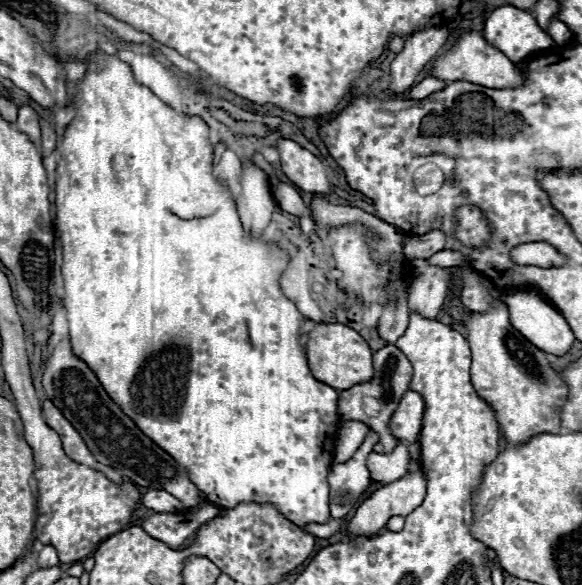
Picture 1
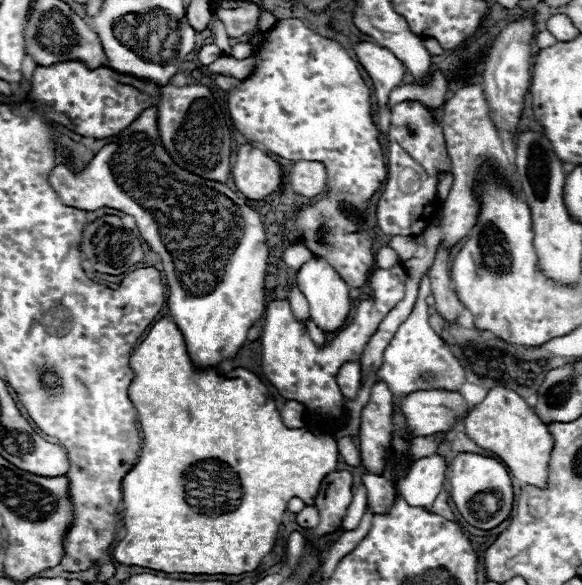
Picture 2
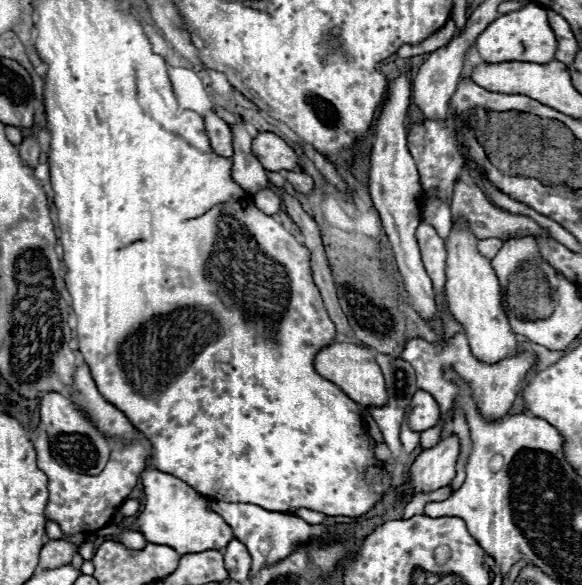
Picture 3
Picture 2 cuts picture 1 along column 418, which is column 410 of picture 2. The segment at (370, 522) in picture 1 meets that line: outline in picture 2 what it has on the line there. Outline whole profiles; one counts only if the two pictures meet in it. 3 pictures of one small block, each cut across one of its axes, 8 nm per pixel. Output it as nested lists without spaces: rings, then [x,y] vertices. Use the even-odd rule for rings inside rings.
[[[440,454],[414,460],[406,478],[398,480],[396,492],[410,506],[422,506],[430,510],[430,506],[434,504],[434,498],[442,492],[446,470],[448,470],[446,460]]]

